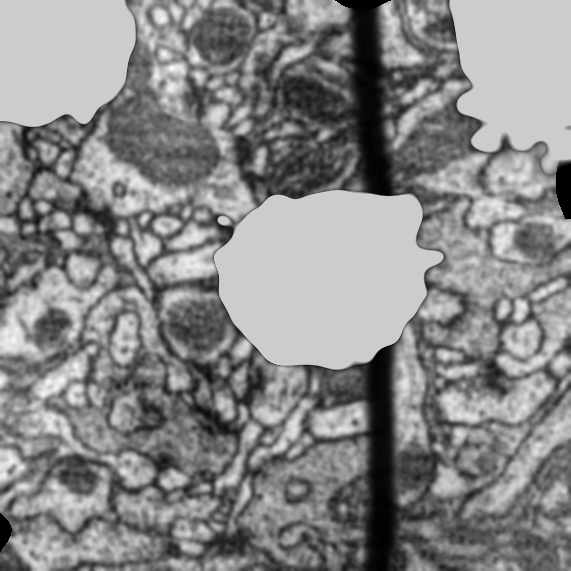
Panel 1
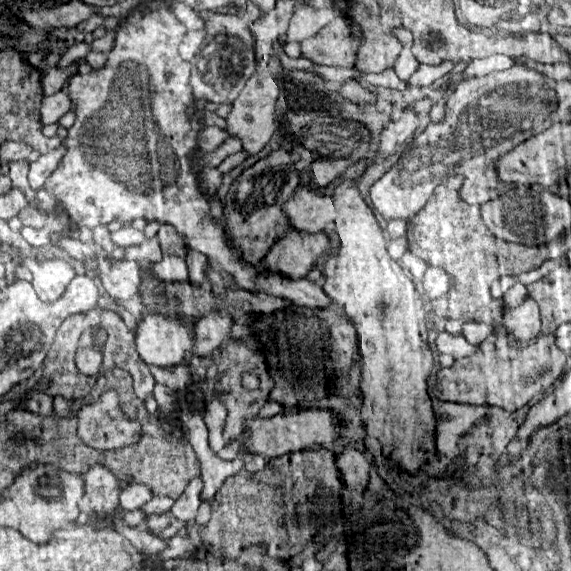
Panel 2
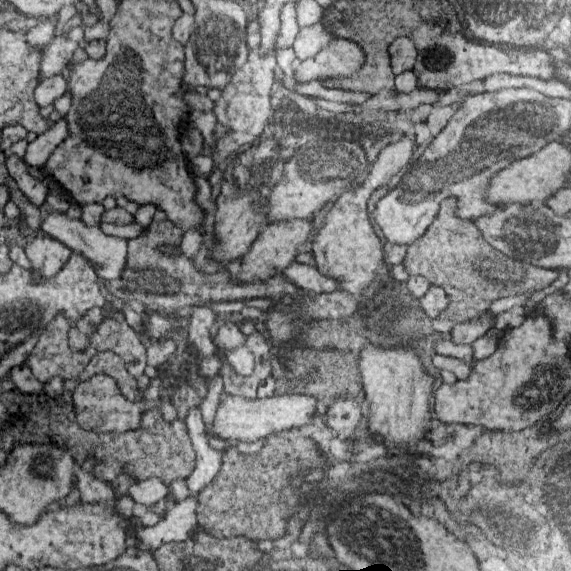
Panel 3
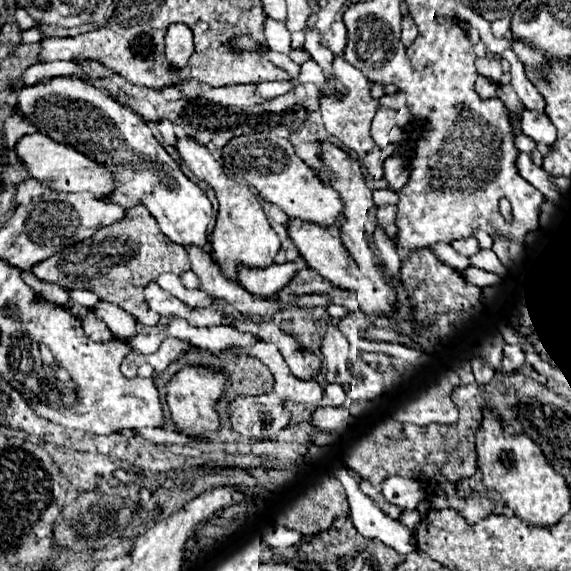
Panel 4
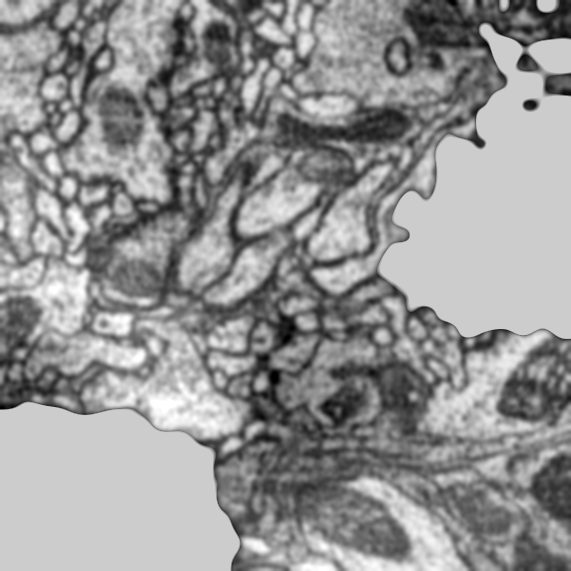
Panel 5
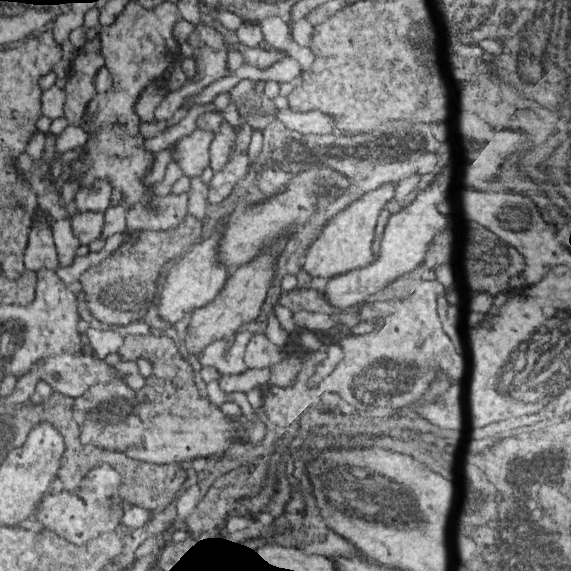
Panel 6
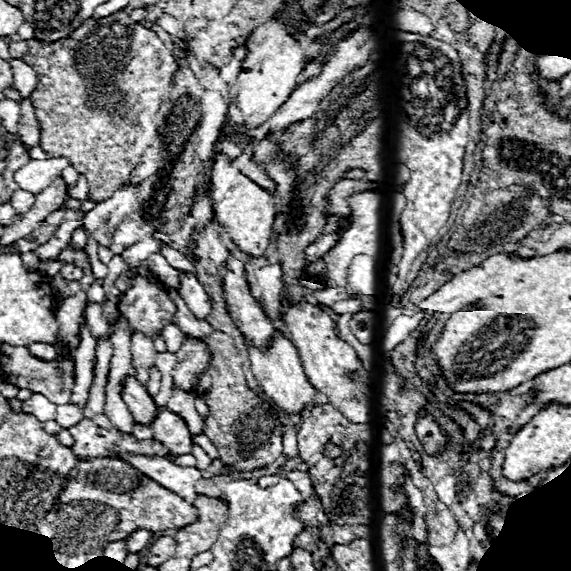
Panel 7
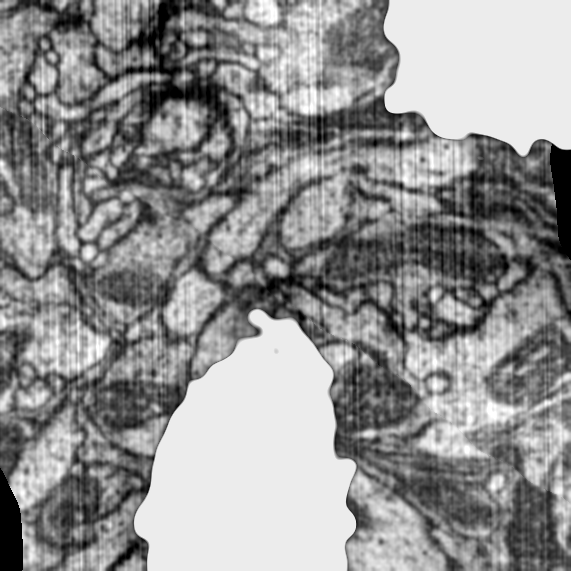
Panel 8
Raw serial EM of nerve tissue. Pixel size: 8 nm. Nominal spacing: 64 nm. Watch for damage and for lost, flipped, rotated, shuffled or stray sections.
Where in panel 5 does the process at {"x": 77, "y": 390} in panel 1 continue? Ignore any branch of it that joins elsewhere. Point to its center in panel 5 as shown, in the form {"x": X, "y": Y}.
{"x": 16, "y": 373}

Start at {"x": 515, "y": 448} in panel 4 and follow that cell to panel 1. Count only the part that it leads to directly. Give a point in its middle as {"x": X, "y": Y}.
{"x": 75, "y": 499}

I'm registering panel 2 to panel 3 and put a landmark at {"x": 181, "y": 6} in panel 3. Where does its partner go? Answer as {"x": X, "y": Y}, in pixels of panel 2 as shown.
{"x": 186, "y": 23}

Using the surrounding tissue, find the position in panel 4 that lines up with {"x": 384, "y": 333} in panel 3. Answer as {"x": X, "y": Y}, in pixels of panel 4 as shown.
{"x": 210, "y": 335}

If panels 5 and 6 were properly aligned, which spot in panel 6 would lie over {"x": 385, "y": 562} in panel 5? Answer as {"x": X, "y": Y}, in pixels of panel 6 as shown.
{"x": 418, "y": 545}

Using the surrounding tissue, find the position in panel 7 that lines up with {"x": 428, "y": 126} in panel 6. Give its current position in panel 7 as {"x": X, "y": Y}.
{"x": 180, "y": 89}

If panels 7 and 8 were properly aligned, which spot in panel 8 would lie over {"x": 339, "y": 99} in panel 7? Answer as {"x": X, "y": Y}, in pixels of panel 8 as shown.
{"x": 451, "y": 232}

